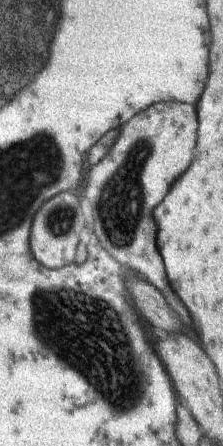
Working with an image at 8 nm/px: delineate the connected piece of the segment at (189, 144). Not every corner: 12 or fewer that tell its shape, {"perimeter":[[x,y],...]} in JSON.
{"perimeter":[[151,104],[82,192],[100,248],[190,326],[152,208],[188,168],[196,114]]}

